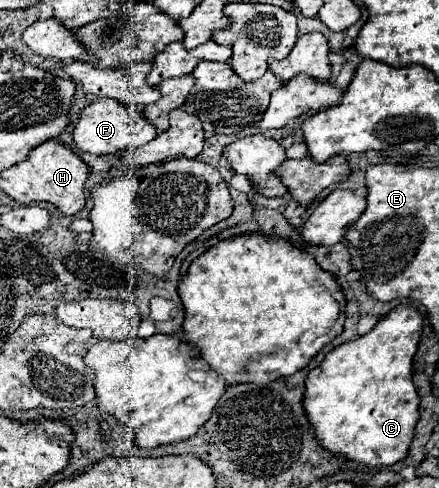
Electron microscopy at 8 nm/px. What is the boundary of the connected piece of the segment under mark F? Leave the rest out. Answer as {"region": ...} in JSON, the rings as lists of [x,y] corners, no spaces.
{"region":[[[96,99],[90,105],[86,105],[72,131],[72,139],[78,145],[80,151],[94,153],[94,155],[106,155],[106,153],[118,153],[124,149],[140,147],[156,137],[156,129],[148,125],[148,121],[142,117],[142,111],[136,107],[122,105],[114,99]]]}

